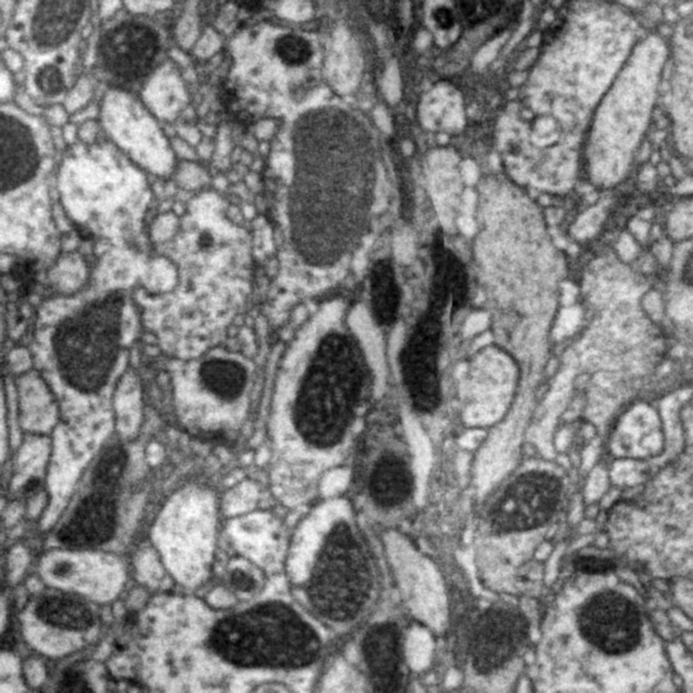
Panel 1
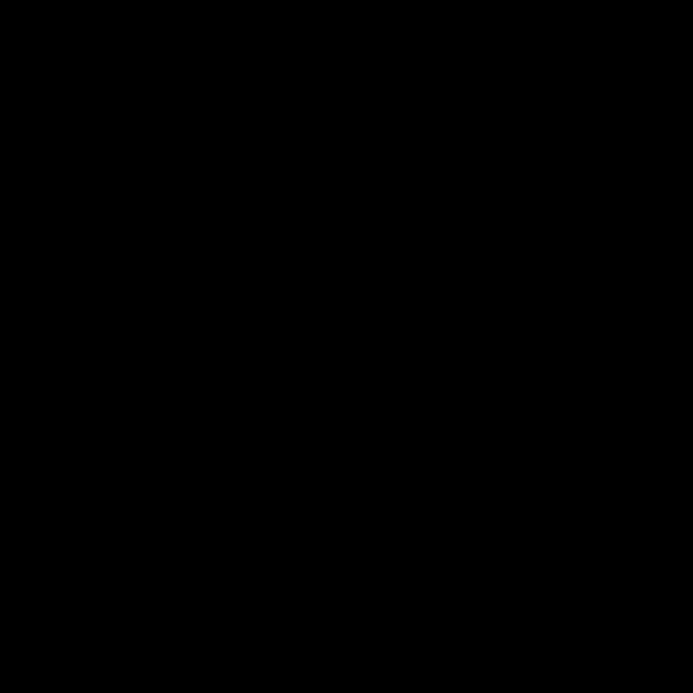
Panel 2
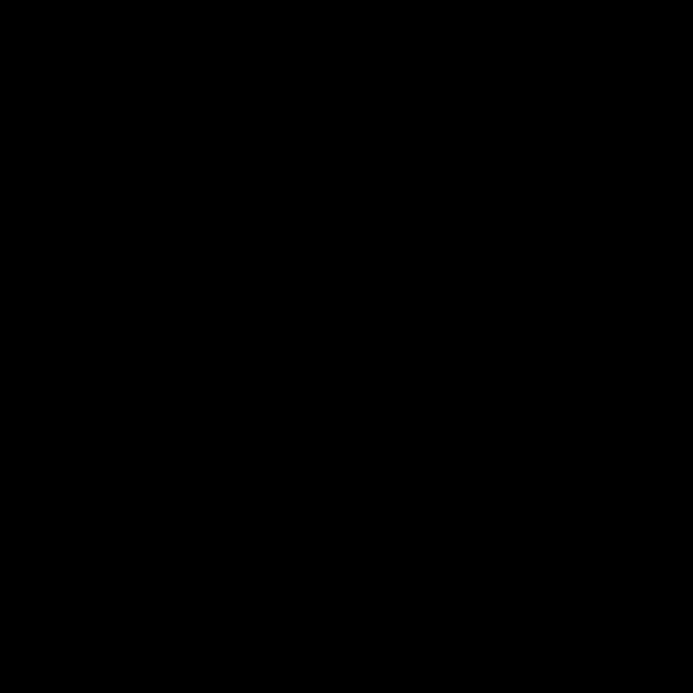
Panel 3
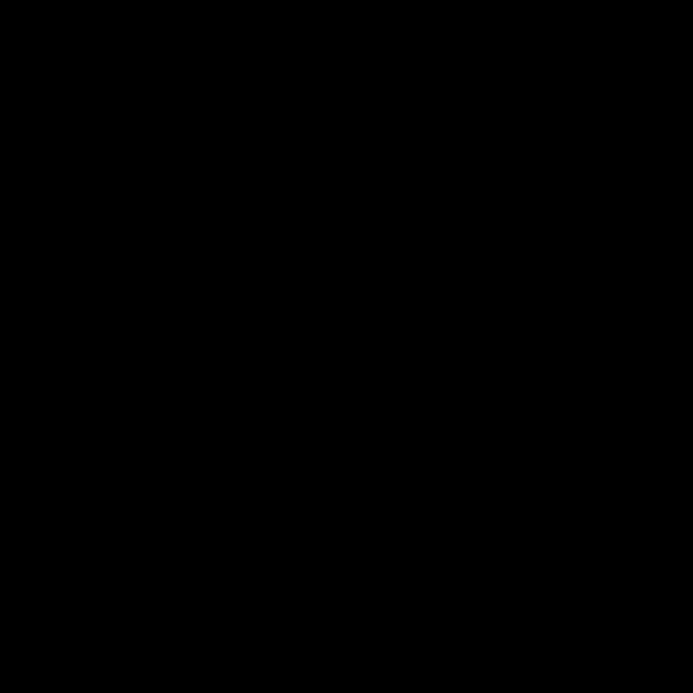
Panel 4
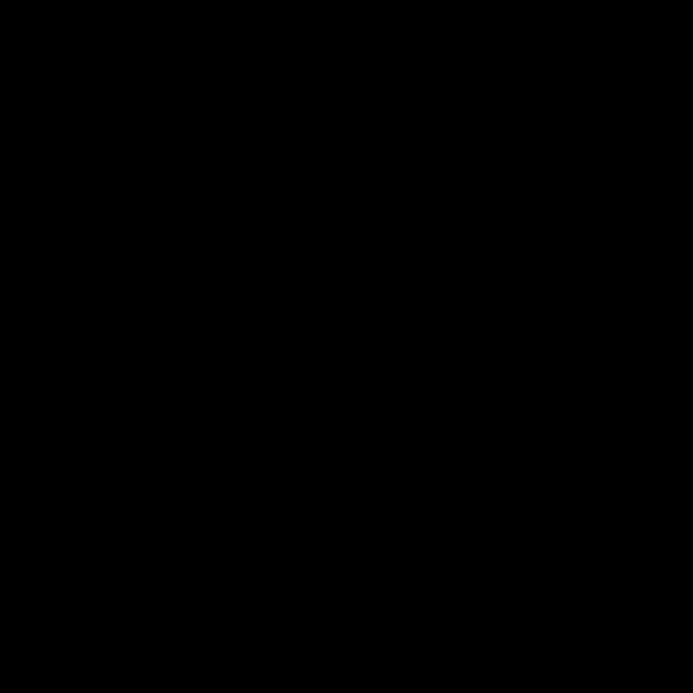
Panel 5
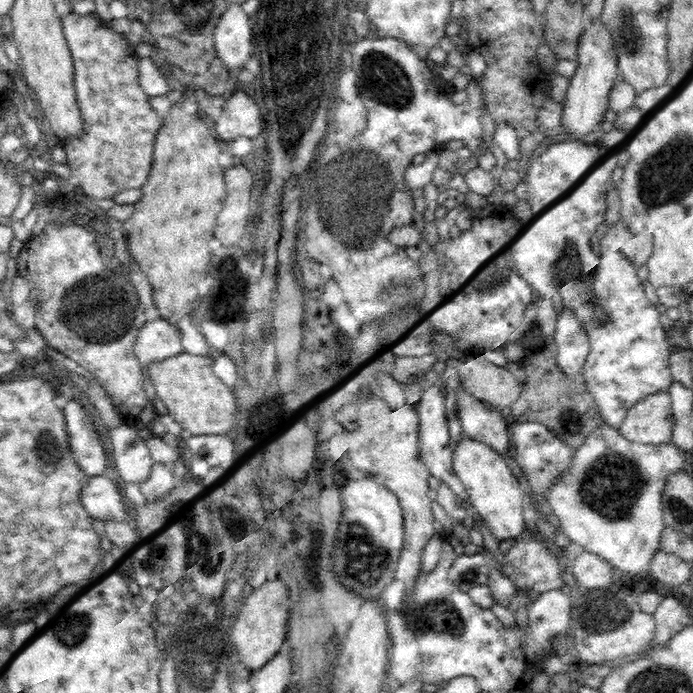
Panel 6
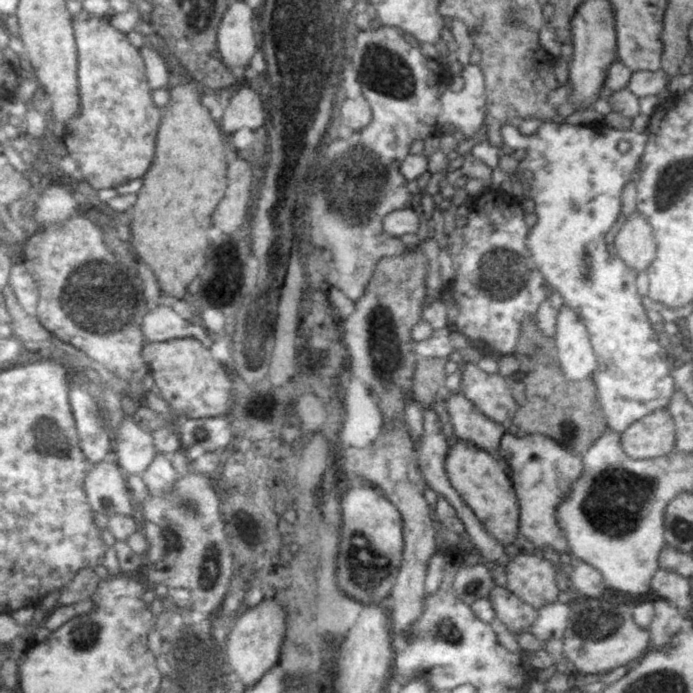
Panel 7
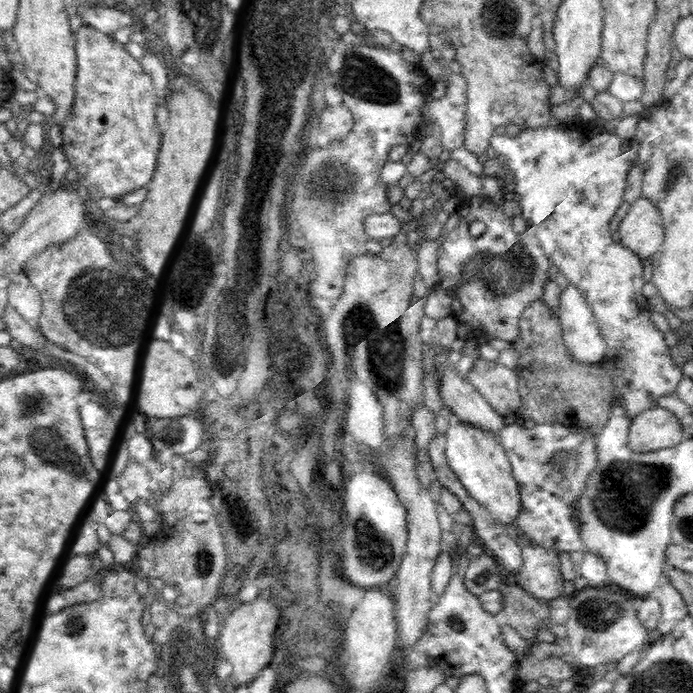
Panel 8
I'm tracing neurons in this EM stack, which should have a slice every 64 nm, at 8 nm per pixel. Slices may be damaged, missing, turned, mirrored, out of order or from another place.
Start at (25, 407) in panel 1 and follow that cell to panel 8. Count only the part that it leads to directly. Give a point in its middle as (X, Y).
(655, 430)

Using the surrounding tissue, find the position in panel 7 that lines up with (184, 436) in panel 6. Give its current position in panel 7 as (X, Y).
(181, 420)

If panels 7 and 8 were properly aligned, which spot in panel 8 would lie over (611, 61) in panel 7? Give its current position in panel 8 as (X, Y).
(595, 66)

